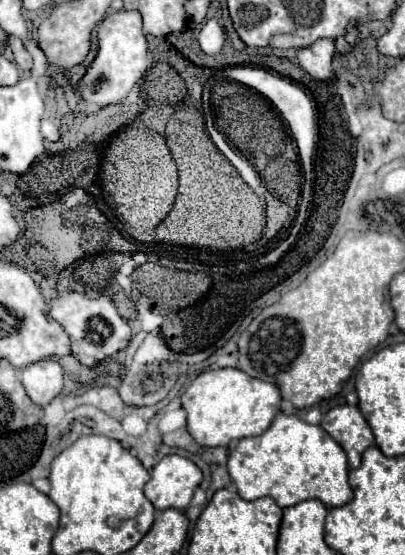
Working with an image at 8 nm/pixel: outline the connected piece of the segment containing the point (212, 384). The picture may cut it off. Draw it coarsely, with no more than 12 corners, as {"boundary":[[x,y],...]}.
{"boundary":[[199,373],[181,395],[201,447],[261,435],[277,415],[273,383]]}

